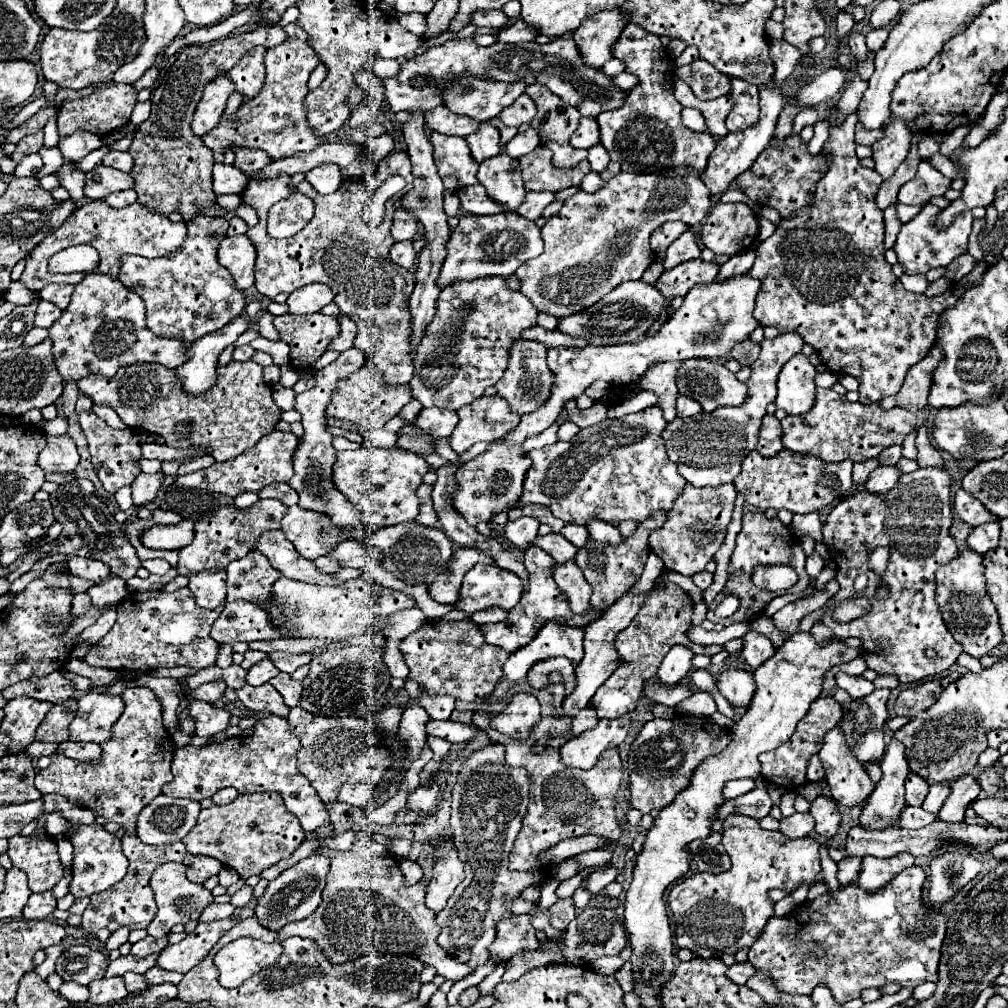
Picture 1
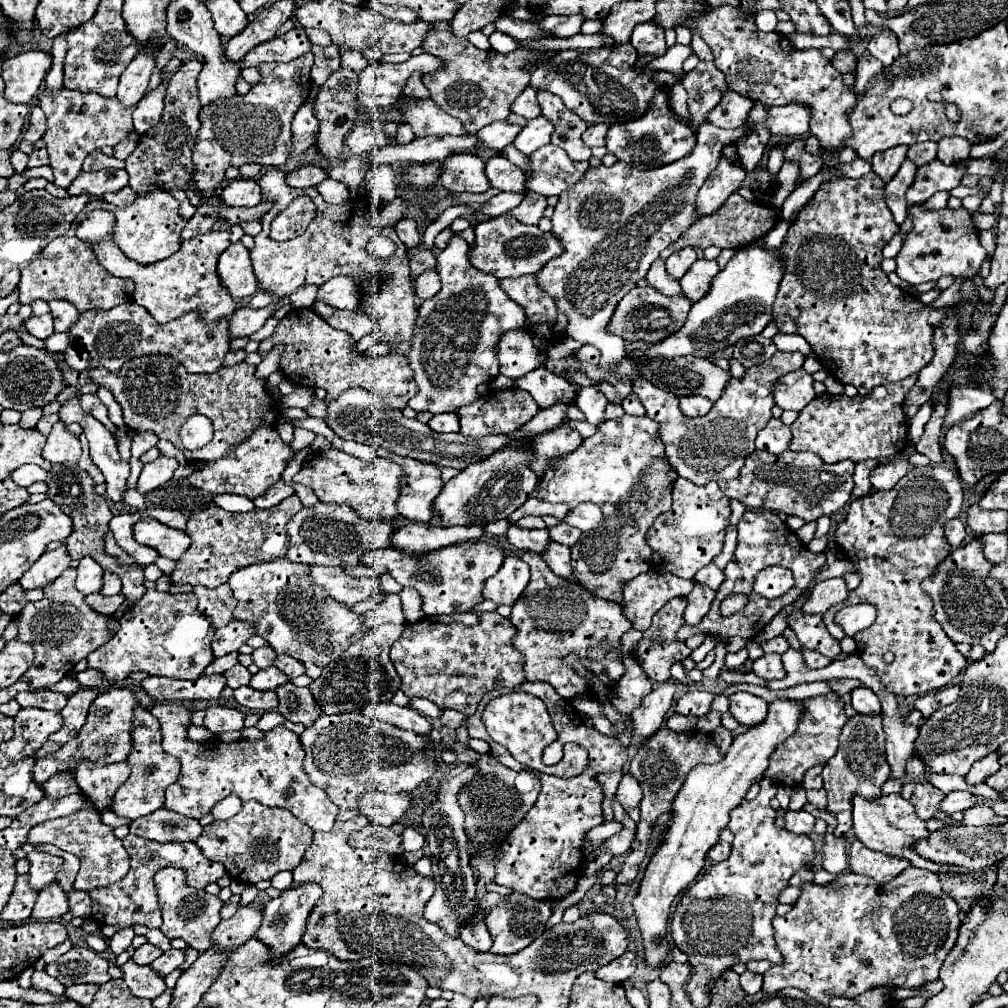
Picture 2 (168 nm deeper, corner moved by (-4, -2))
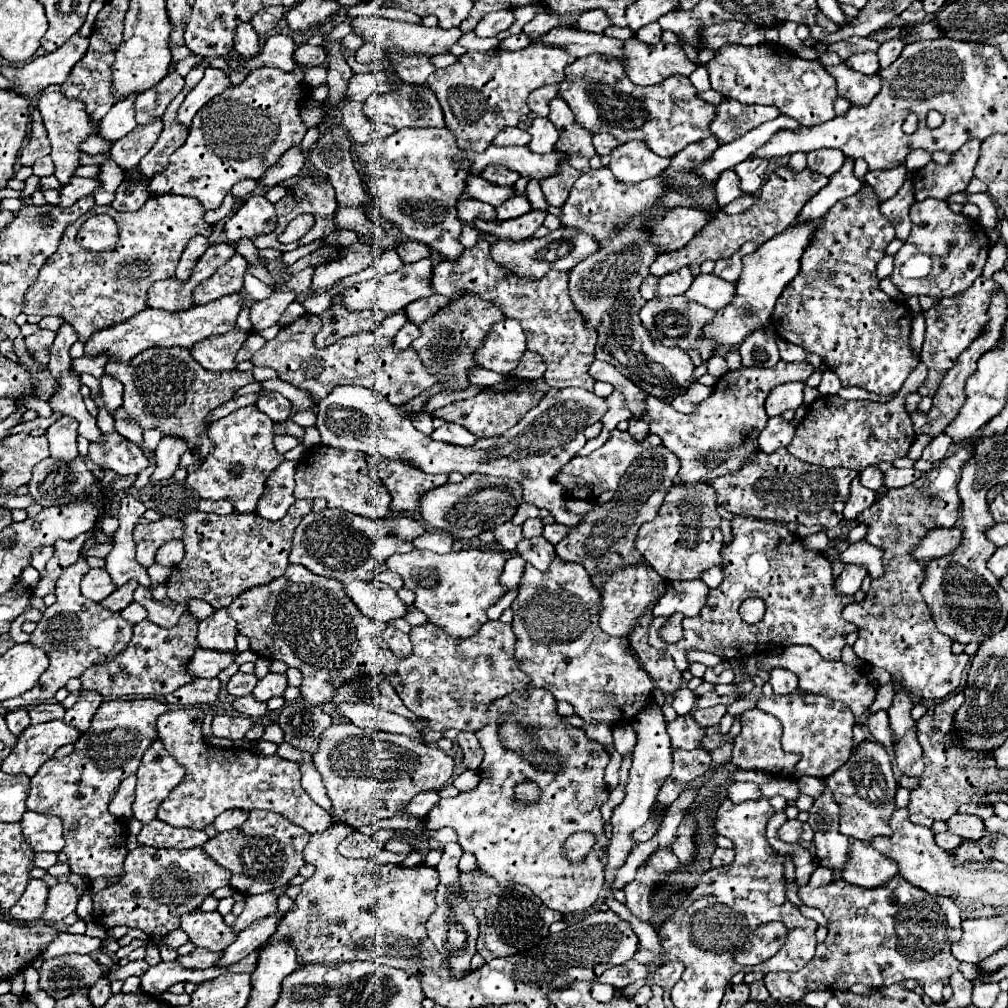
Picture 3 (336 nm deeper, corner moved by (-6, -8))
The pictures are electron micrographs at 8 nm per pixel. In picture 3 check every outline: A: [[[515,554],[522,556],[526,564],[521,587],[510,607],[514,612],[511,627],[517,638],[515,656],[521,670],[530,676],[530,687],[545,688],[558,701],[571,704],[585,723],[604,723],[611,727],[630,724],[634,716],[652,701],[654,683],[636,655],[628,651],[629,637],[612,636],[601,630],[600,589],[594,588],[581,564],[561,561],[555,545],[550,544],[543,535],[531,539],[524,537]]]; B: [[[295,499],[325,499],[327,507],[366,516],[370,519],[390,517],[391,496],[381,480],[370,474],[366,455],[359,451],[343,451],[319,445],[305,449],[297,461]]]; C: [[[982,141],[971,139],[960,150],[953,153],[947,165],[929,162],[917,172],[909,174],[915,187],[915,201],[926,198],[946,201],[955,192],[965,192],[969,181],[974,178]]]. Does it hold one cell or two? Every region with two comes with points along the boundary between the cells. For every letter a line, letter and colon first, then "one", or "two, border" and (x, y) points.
A: two, border (557, 556), (546, 571), (541, 571), (530, 562), (526, 562)
B: one
C: one

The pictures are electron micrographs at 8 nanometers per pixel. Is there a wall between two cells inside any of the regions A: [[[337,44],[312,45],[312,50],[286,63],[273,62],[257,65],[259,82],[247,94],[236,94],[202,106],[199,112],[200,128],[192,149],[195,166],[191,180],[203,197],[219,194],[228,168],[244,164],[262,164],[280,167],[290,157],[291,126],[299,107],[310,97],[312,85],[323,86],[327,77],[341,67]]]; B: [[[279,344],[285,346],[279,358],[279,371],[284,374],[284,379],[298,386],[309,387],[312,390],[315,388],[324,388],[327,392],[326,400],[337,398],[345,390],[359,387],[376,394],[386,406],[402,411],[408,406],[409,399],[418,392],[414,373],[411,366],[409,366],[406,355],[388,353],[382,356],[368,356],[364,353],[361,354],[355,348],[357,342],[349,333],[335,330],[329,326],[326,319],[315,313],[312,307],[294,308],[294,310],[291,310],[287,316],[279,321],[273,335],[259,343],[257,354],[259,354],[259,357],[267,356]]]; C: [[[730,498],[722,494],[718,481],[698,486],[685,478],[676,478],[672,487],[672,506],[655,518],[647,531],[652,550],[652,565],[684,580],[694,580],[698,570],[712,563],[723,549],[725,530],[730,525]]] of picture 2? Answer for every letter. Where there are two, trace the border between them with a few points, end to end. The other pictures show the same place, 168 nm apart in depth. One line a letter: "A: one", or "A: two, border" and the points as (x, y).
A: two, border (310, 51), (313, 55), (313, 63), (309, 71), (312, 84)
B: one
C: one

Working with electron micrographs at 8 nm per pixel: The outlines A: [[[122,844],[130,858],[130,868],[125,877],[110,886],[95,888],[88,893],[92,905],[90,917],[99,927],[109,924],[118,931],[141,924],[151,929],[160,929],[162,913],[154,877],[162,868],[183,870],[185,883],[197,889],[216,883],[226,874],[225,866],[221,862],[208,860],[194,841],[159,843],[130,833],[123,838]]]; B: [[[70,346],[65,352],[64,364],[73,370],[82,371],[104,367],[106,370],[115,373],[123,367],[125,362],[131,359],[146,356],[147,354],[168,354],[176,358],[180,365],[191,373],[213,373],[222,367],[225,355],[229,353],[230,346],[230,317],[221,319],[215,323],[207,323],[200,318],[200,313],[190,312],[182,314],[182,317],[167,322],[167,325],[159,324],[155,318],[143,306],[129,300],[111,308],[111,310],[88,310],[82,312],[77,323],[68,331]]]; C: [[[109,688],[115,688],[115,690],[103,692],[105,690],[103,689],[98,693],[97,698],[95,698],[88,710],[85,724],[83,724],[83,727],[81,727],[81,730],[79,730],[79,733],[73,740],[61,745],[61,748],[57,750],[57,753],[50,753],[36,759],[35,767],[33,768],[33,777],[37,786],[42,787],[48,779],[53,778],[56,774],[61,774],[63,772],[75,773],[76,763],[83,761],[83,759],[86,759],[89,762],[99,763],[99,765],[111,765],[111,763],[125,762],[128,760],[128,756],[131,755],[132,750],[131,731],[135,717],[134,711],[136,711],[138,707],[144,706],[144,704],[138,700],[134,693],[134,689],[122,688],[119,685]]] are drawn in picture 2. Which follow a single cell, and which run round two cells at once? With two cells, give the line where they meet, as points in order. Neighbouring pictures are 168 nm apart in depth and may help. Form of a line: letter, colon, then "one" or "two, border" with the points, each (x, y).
A: one
B: one
C: one

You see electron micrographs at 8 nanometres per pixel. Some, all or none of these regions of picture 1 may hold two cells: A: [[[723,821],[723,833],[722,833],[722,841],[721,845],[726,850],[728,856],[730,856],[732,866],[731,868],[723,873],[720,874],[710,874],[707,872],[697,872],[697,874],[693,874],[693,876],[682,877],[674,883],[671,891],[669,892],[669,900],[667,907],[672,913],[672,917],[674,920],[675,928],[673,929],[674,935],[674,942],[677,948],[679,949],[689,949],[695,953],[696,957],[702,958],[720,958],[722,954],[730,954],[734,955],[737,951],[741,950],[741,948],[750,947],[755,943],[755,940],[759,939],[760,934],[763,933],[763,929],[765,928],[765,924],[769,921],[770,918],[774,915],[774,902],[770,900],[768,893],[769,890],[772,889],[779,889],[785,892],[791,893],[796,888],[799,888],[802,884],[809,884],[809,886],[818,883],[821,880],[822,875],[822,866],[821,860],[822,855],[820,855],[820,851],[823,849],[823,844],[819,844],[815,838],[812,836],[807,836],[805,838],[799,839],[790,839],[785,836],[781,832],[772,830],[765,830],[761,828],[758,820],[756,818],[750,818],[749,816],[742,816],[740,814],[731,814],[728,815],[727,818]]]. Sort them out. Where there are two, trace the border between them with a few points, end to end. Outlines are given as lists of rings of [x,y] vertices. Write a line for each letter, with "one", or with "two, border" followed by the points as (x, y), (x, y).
A: one

